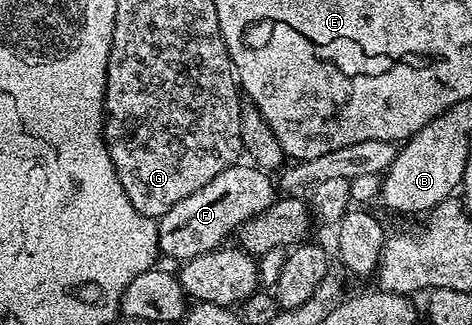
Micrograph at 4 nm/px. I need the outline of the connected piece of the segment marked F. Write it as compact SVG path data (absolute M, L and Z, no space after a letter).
M237 162L228 169L224 169L214 176L208 184L204 184L196 192L190 192L186 200L178 200L168 212L162 215L155 223L155 245L160 254L165 254L176 259L177 263L183 264L189 262L194 256L201 255L204 252L219 249L227 236L231 237L242 223L252 219L254 215L261 214L276 199L275 183L270 182L271 175L260 167L249 163Z

